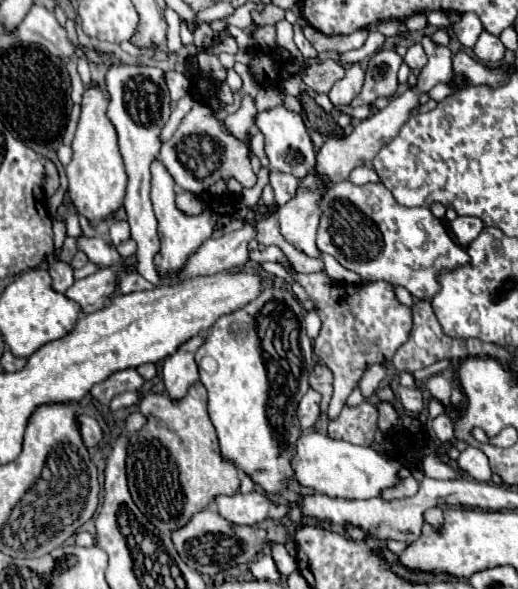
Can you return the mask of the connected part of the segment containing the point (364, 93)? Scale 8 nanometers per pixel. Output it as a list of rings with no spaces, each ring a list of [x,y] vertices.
[[[378,51],[366,69],[364,85],[360,95],[352,101],[354,107],[370,105],[378,97],[390,97],[398,89],[398,67],[402,65],[402,57],[396,51]]]

